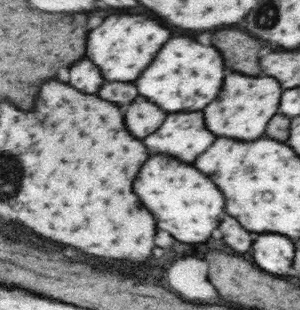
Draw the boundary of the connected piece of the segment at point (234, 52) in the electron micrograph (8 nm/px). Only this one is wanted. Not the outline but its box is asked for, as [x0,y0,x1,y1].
[212,30,262,76]

